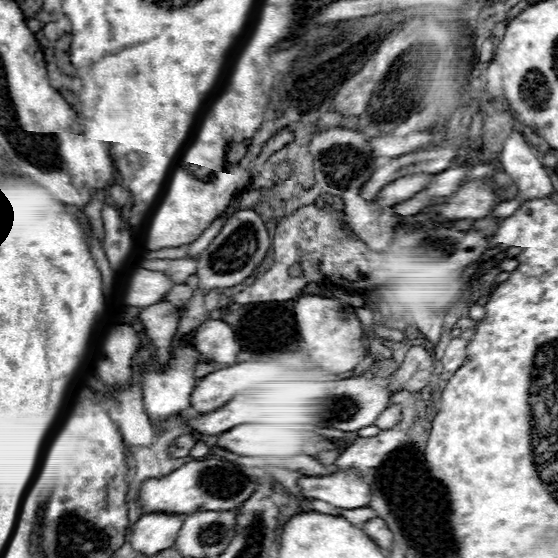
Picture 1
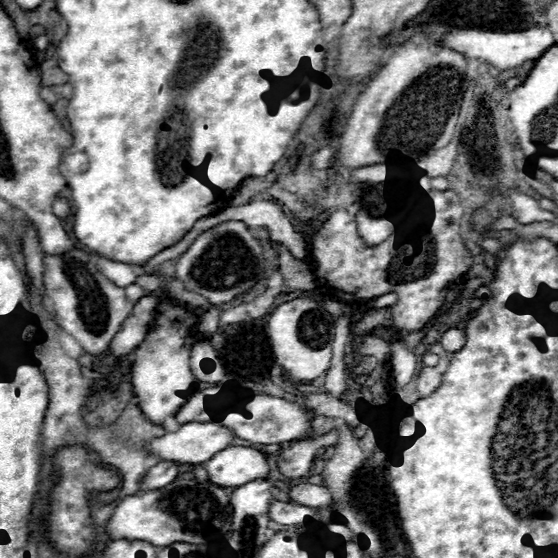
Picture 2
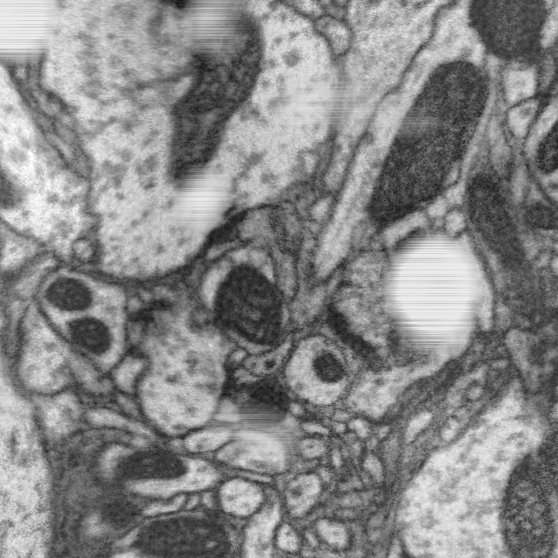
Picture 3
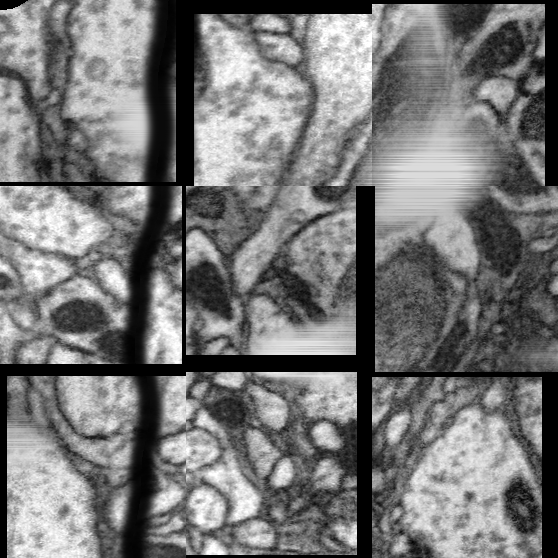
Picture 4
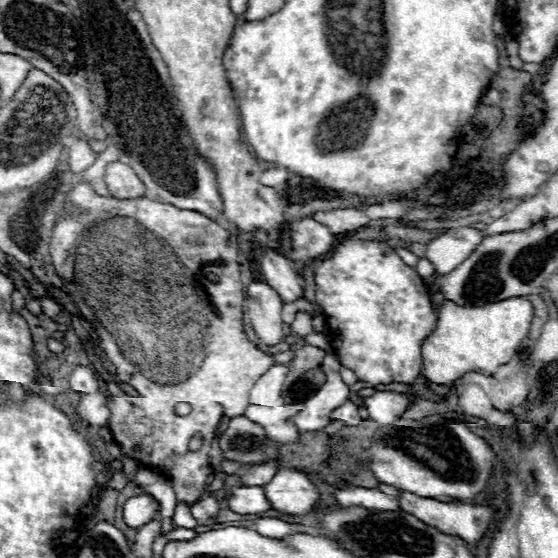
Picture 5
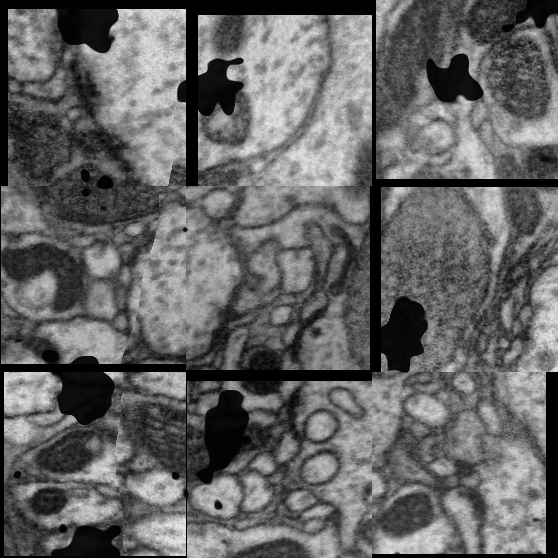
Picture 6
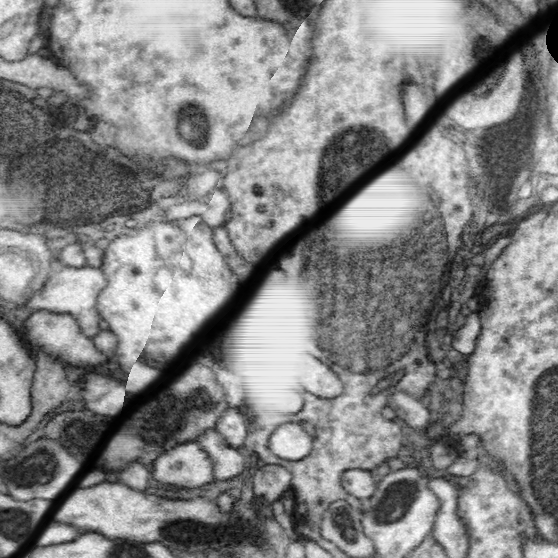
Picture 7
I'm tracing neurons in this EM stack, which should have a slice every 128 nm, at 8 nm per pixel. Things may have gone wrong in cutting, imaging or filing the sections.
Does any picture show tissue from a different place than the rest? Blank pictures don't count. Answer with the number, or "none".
none

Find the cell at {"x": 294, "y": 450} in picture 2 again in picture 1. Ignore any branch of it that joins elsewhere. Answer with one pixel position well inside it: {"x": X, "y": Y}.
{"x": 390, "y": 417}

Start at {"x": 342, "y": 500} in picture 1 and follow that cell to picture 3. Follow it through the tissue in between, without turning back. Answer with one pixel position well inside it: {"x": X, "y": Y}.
{"x": 288, "y": 539}

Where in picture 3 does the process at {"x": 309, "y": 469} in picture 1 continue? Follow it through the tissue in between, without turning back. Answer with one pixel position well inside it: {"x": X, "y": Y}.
{"x": 334, "y": 533}

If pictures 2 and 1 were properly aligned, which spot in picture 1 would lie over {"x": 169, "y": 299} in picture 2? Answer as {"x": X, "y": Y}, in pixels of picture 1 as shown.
{"x": 191, "y": 280}

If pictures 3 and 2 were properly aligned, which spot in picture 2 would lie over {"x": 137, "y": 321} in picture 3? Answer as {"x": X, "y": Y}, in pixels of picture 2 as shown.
{"x": 129, "y": 288}

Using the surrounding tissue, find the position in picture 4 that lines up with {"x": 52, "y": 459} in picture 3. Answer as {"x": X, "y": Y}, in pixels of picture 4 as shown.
{"x": 105, "y": 490}

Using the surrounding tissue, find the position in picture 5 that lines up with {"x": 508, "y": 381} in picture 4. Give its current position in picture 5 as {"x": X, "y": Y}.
{"x": 19, "y": 345}

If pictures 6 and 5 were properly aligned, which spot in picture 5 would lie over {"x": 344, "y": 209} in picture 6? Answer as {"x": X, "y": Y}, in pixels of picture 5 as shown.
{"x": 208, "y": 242}

